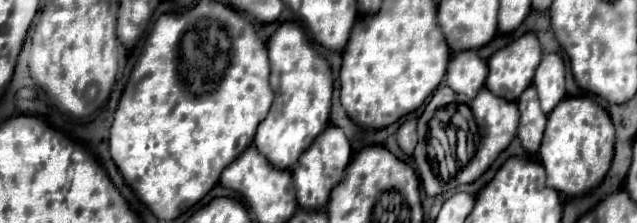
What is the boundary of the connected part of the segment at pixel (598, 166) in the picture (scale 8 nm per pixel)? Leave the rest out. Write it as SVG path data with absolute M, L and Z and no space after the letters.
M562 98L562 104L558 104L558 108L554 108L548 116L544 140L538 150L540 162L548 174L548 186L566 196L578 196L596 188L612 164L614 132L616 128L612 118L592 98Z

